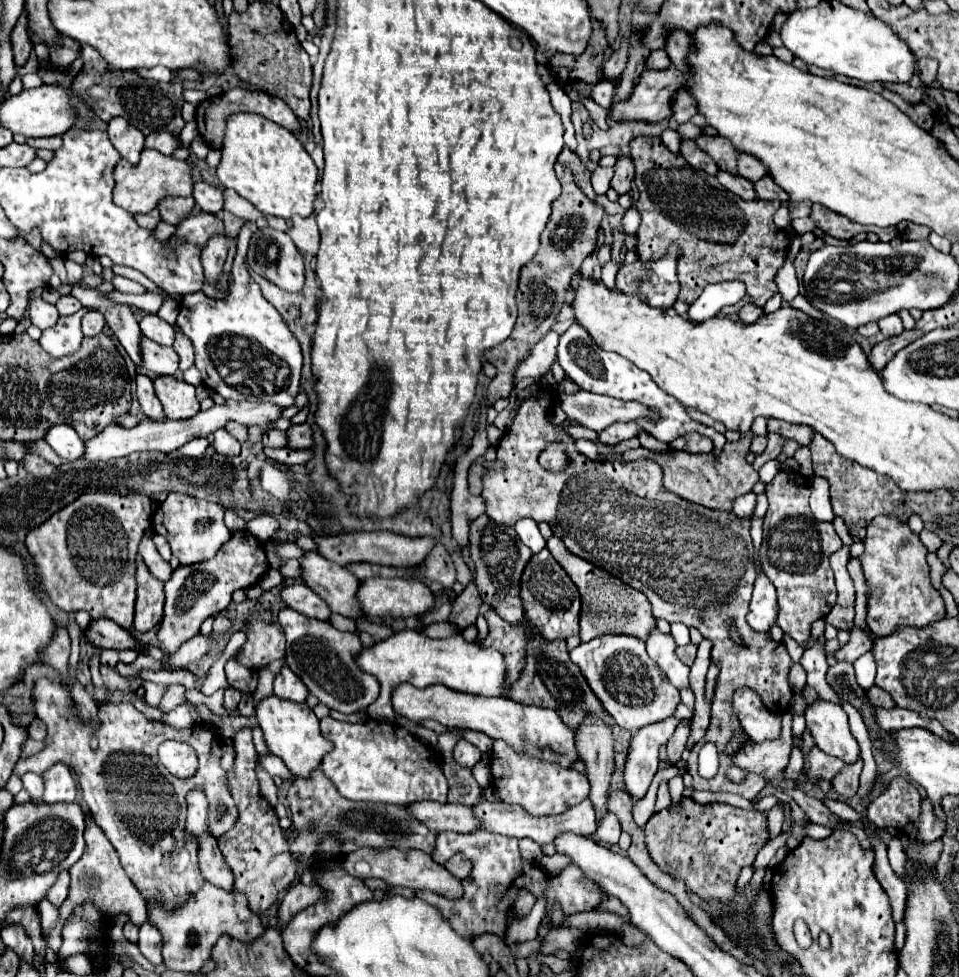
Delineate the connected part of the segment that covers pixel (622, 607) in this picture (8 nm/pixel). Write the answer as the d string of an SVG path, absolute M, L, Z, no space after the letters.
M551 536L547 540L547 548L553 554L553 558L565 568L565 572L569 574L573 584L579 588L579 594L581 594L581 632L579 632L579 636L583 642L589 642L603 634L627 634L627 636L647 640L649 630L655 628L655 618L651 614L651 604L647 602L645 594L629 588L619 578L593 566L591 562L571 554L557 536Z

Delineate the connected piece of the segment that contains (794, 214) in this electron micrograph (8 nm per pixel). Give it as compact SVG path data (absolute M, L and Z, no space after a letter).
M789 202L791 218L805 218L805 216L809 216L809 212L811 212L811 202L801 202L801 204Z

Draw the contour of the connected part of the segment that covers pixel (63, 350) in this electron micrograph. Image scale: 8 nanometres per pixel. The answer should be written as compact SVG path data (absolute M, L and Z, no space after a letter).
M79 310L77 314L71 316L63 316L59 318L59 322L47 330L43 330L43 336L39 338L39 344L43 346L45 352L49 352L51 356L67 356L79 350L81 340L83 340L83 332L81 332L81 316L87 310Z

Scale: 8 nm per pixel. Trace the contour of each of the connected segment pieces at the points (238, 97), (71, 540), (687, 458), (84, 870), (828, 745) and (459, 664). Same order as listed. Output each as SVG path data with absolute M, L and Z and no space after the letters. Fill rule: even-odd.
M233 88L229 92L223 92L221 96L213 96L205 102L201 102L197 106L197 116L195 116L195 122L197 122L197 128L201 132L201 138L205 138L205 142L215 148L215 150L221 150L223 146L223 134L225 134L225 122L231 114L239 114L239 112L251 112L251 114L259 114L263 118L269 118L271 122L283 126L285 130L289 132L301 132L301 124L297 120L297 116L291 112L291 108L275 98L275 96L269 96L265 92L259 92L259 90L247 90L247 88Z
M87 492L75 502L53 514L45 524L27 534L27 550L37 564L43 588L65 612L87 610L93 620L109 618L121 628L133 626L135 612L135 556L143 532L151 526L151 514L155 506L145 494L111 494L111 492Z
M741 436L737 442L725 442L723 452L719 456L687 454L687 452L677 452L677 450L669 450L667 454L655 454L645 448L635 448L635 450L627 450L623 454L623 460L631 462L631 460L639 460L639 458L651 458L661 466L663 486L669 492L673 492L689 502L701 504L705 508L731 510L733 500L741 494L751 492L753 484L759 480L759 474L753 470L753 466L745 462L745 454L749 452L749 444L751 444L749 436ZM715 462L717 462L717 466L715 466Z
M89 818L85 822L85 852L83 856L69 868L71 872L71 892L69 898L63 902L63 906L59 906L59 918L57 924L49 930L47 934L47 946L57 954L62 941L62 929L65 926L65 920L69 920L71 910L77 904L83 902L93 902L95 906L99 906L99 910L103 908L105 916L117 916L117 914L129 914L129 920L137 926L147 922L147 906L143 896L137 892L137 888L133 886L133 882L129 880L129 876L125 874L125 870L119 864L119 856L115 852L115 848L111 846L111 842L105 838L103 830L93 822L93 818Z
M815 700L815 704L805 710L805 718L815 744L827 756L839 758L845 764L855 764L861 760L859 744L849 730L847 714L841 706L827 700Z
M401 630L391 638L377 642L373 648L363 650L357 660L363 670L375 674L381 682L381 700L375 700L367 708L367 714L377 720L385 718L385 722L395 722L391 692L401 682L409 682L419 688L443 684L451 690L477 696L505 696L507 688L511 686L507 682L507 666L503 662L503 654L499 654L499 650L483 648L477 642L467 642L461 634L443 640L431 640L417 630Z

